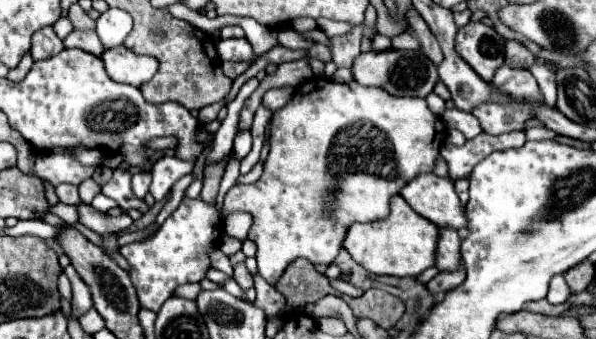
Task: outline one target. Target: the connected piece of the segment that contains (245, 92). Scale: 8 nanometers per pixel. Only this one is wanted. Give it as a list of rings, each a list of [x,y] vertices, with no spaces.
[[[250,79],[242,85],[240,93],[236,95],[236,99],[226,107],[228,109],[228,115],[226,119],[222,121],[218,133],[216,133],[216,139],[214,139],[214,147],[212,151],[204,157],[202,161],[202,167],[206,165],[214,165],[218,161],[222,161],[226,155],[230,155],[232,151],[232,141],[234,141],[234,135],[236,135],[236,127],[238,127],[238,117],[240,117],[240,109],[244,105],[244,101],[250,97],[250,93],[258,87],[258,79]]]

